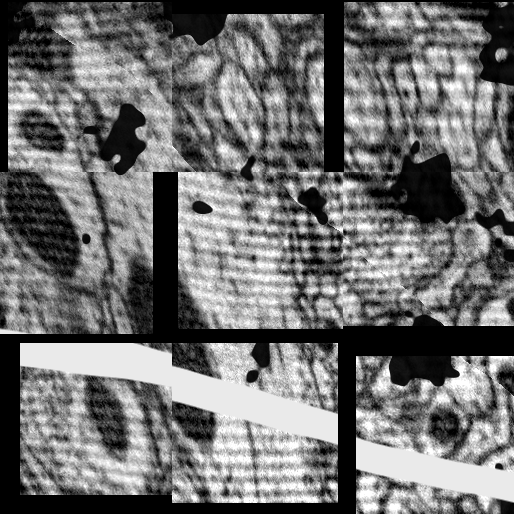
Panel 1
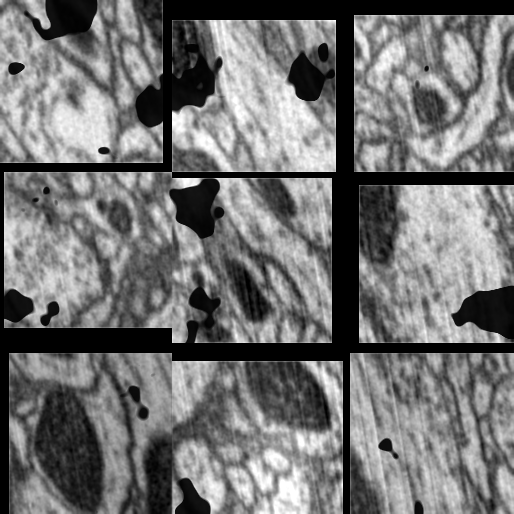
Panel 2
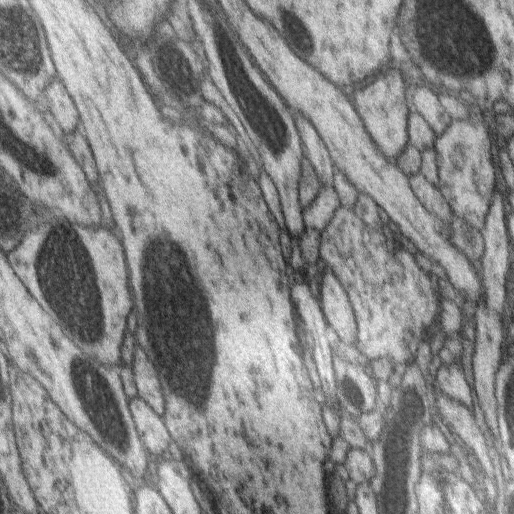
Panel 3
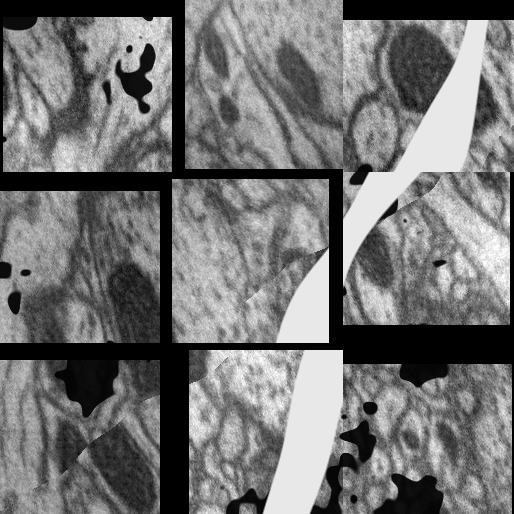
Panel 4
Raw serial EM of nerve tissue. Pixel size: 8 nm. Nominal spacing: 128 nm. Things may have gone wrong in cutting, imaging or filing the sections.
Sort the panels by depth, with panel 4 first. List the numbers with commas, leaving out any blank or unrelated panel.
4, 3, 2, 1

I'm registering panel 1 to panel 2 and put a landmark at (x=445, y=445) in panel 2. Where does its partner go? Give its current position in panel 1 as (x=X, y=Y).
(x=290, y=259)

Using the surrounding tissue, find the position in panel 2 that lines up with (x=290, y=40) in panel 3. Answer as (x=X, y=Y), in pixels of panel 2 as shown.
(x=279, y=217)

